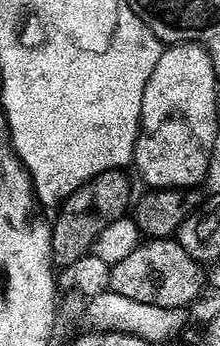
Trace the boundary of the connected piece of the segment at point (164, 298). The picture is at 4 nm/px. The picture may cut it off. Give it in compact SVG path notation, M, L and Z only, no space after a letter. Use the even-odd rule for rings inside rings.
M149 239L137 246L127 259L121 259L109 270L109 289L123 295L124 298L140 303L155 304L156 307L181 309L188 307L201 293L203 285L203 269L197 266L198 258L194 254L179 247L175 239Z

